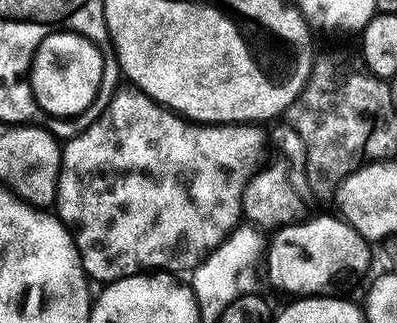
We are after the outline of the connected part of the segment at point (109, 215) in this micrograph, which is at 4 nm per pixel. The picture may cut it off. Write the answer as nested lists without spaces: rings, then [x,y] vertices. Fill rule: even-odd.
[[[132,86],[122,87],[114,92],[111,102],[94,124],[87,126],[87,130],[83,130],[77,136],[68,137],[64,141],[61,150],[61,173],[57,175],[55,212],[61,223],[73,233],[73,241],[79,250],[81,265],[90,281],[122,280],[128,276],[137,276],[140,272],[155,272],[158,270],[174,274],[185,274],[198,268],[231,235],[234,228],[242,223],[241,203],[243,202],[245,187],[266,159],[265,140],[267,144],[267,132],[266,129],[264,132],[261,128],[264,127],[258,126],[256,123],[199,124],[192,120],[186,120],[184,116],[165,108],[162,104],[157,104],[148,94],[138,92]]]

